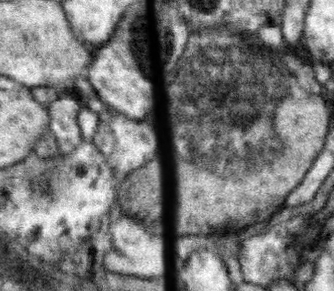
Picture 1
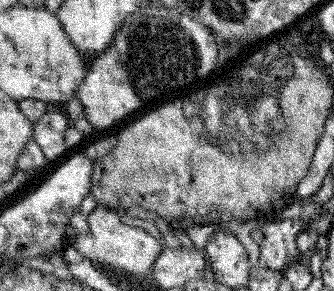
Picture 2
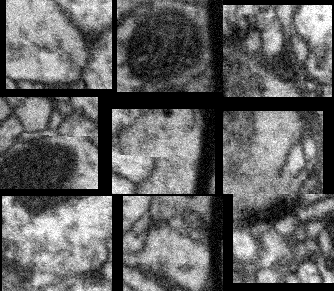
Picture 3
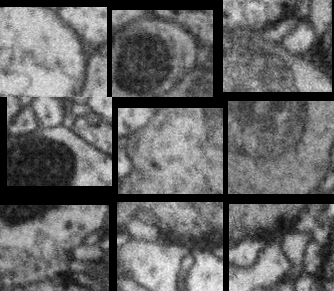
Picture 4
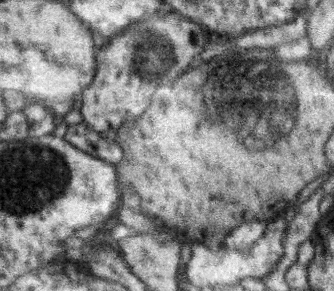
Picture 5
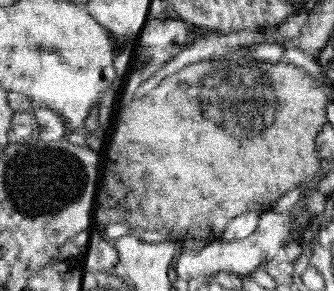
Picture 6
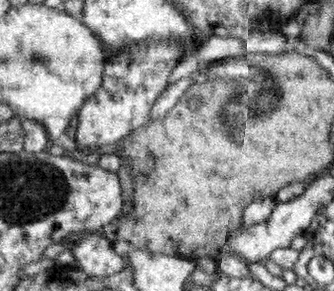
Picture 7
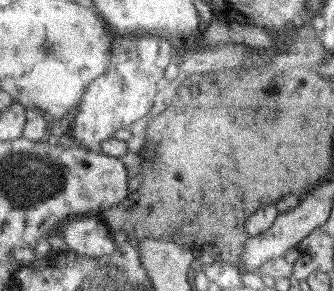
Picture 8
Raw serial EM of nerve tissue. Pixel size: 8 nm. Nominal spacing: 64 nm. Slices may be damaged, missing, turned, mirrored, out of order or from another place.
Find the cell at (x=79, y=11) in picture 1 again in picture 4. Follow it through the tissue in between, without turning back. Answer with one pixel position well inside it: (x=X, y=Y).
(x=99, y=14)

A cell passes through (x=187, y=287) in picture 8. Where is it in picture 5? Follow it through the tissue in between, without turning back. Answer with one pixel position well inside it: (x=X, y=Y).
(x=157, y=263)

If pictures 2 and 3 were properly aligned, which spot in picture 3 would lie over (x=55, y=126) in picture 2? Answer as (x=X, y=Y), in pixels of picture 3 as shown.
(x=40, y=107)

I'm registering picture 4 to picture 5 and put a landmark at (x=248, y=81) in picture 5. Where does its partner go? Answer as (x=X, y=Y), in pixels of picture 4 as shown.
(x=245, y=75)

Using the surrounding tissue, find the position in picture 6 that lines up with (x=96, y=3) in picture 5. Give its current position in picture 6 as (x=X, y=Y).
(x=106, y=5)

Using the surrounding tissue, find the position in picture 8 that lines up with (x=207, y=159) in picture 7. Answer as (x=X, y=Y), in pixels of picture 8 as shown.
(x=209, y=146)

